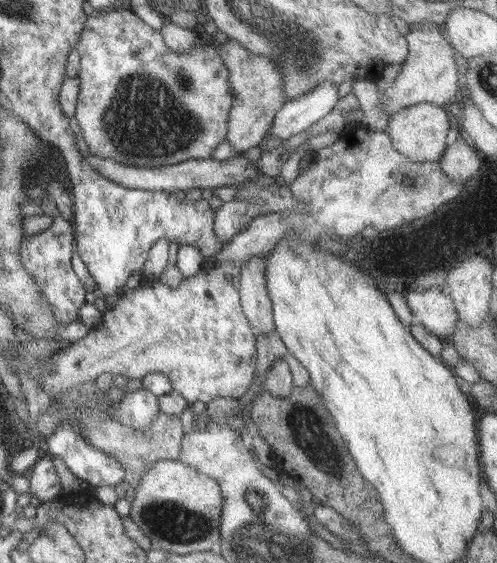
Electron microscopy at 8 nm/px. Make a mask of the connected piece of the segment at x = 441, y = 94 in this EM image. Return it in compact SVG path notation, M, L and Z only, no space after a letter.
M424 21L413 27L405 39L409 46L408 56L401 64L394 85L380 96L377 110L390 116L413 104L430 103L439 107L448 107L450 103L456 101L463 79L456 67L455 50L442 32L441 26Z

